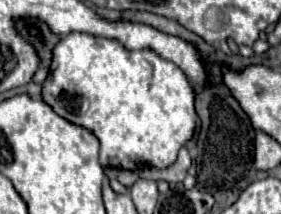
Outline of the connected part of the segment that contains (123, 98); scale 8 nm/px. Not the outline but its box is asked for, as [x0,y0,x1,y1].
[42,32,196,170]

